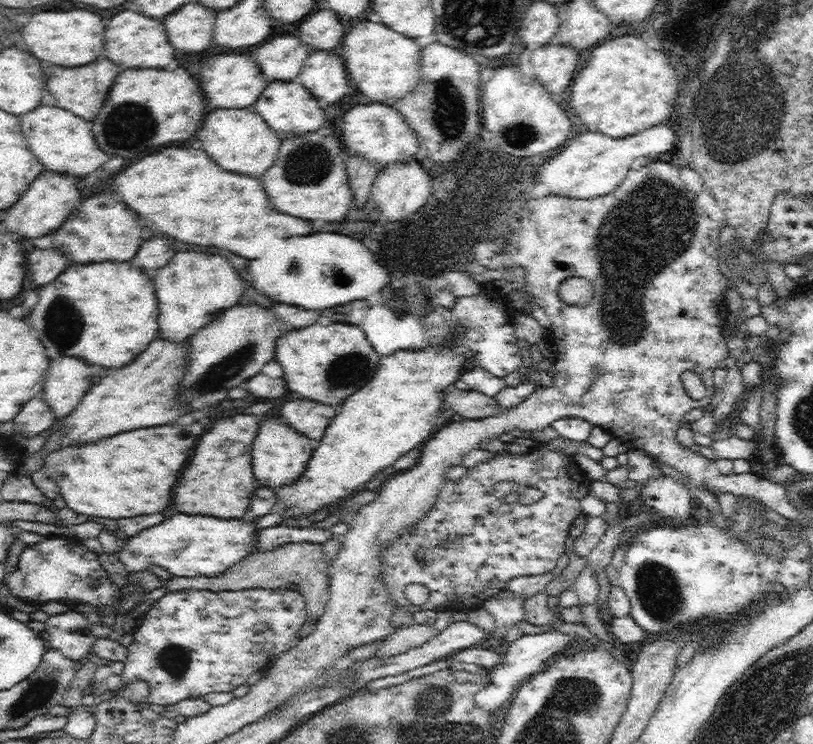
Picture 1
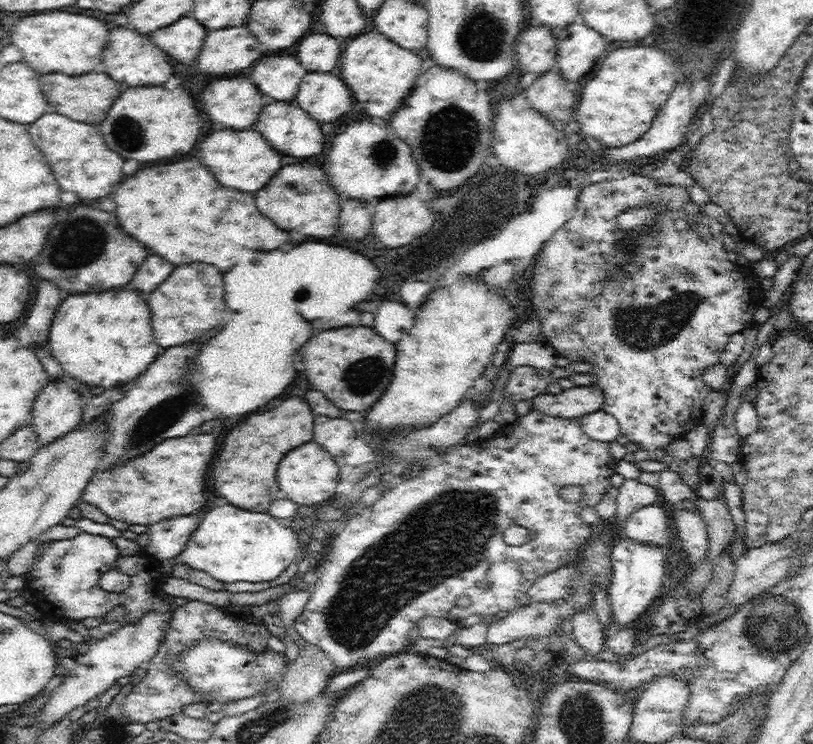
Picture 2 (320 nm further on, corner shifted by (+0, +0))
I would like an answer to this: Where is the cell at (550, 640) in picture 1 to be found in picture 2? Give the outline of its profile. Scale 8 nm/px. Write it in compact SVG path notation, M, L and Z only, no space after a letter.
M623 535L620 540L617 540L612 547L612 554L610 554L613 574L610 584L608 584L607 594L610 597L610 605L612 605L612 622L608 626L602 626L605 640L608 640L609 635L612 634L613 626L621 626L636 620L648 608L648 604L656 599L656 592L660 590L667 573L665 556L668 556L668 550L664 550L662 547L636 544Z

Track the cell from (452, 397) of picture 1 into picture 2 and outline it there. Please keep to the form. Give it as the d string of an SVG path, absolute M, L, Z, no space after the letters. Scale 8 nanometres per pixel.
M597 388L563 389L558 394L548 392L534 397L531 409L536 409L553 417L571 419L584 416L588 412L601 410L601 394Z

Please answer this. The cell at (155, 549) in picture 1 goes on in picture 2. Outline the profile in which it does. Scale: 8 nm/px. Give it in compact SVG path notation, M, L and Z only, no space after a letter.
M232 504L212 508L204 514L204 518L198 524L198 530L189 538L188 545L177 554L177 563L184 563L194 570L204 570L210 576L221 582L271 582L278 577L301 555L304 544L301 539L290 530L278 524L278 520L270 514L251 512L237 508Z

